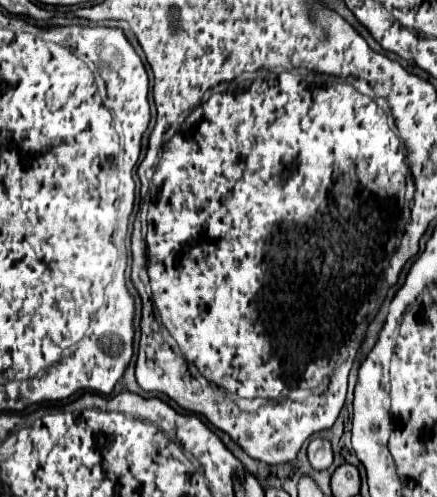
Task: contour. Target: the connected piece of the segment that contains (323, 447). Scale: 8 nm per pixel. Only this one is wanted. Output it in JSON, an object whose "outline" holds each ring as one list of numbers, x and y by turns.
{"outline":[[315,438,311,440,309,448,307,448,307,456,309,456,309,462,315,470,325,470,333,464,333,448,331,448,331,442,325,440,325,438]]}

